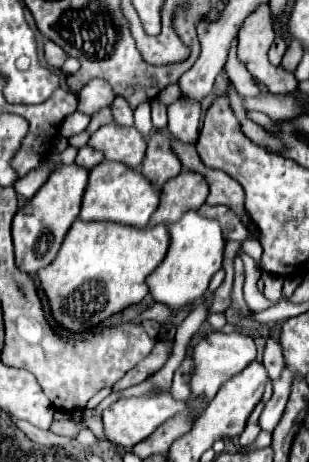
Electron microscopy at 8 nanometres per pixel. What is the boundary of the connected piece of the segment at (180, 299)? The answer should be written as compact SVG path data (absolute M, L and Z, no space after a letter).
M189 210L181 216L181 220L171 224L169 236L171 236L169 252L161 266L147 278L147 284L155 302L169 304L171 308L181 308L185 304L191 304L191 300L203 296L211 276L221 268L225 238L221 224L215 218L203 216L199 210Z

